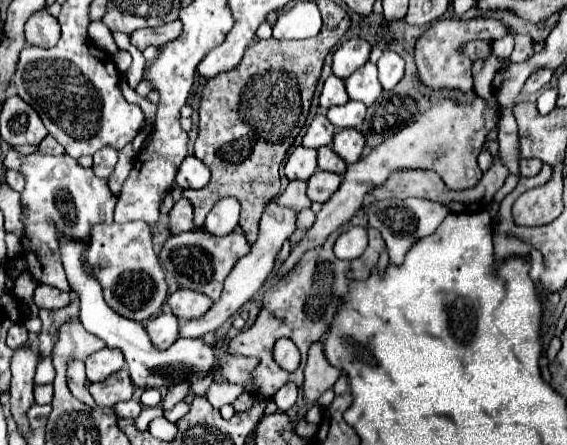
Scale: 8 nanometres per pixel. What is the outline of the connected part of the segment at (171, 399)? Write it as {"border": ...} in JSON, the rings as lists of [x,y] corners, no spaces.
{"border":[[[181,382],[177,386],[169,386],[165,398],[163,398],[163,408],[173,408],[177,402],[185,400],[185,396],[189,394],[189,382]]]}

